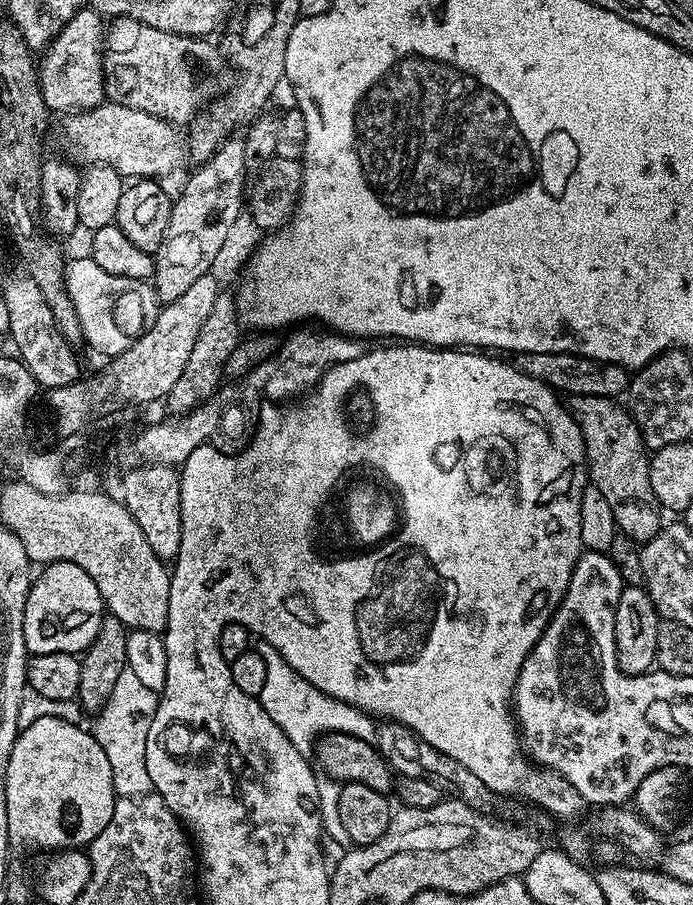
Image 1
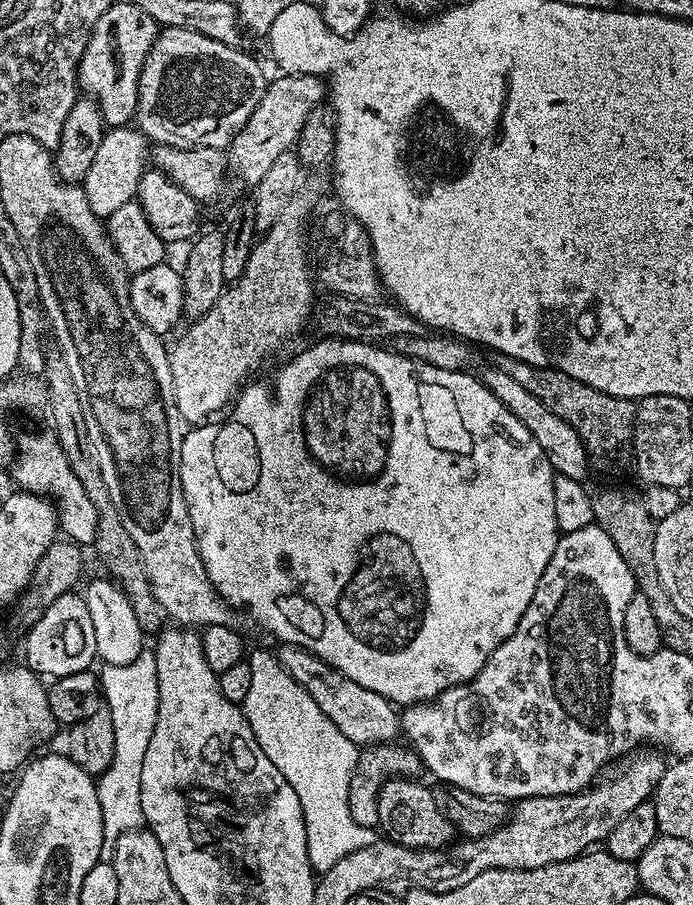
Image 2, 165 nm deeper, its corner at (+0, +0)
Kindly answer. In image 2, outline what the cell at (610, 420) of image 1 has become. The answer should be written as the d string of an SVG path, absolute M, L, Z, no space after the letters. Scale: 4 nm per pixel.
M493 366L488 370L489 372L483 373L482 376L484 385L494 394L494 398L498 398L498 402L502 402L502 406L506 406L506 410L510 410L510 414L514 414L514 418L518 418L518 422L522 422L522 426L526 426L526 430L530 430L534 442L542 446L553 473L583 481L584 475L590 472L590 461L584 450L584 443L574 428L562 418L558 418L558 414L546 410L546 406L542 406L542 402L538 402L538 398L534 398L530 390L522 390L522 385L514 382L510 374Z

